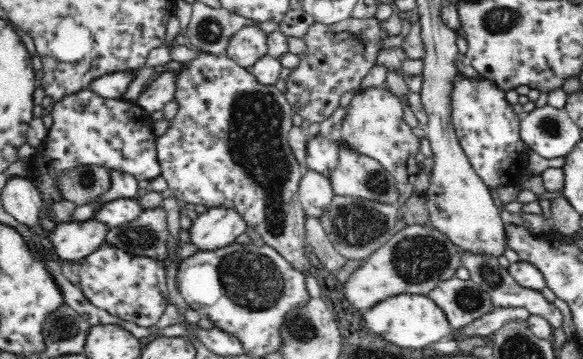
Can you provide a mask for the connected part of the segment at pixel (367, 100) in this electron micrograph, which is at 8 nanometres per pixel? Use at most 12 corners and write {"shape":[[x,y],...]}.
{"shape":[[385,87],[355,92],[339,147],[396,179],[398,205],[415,191],[421,139]]}

